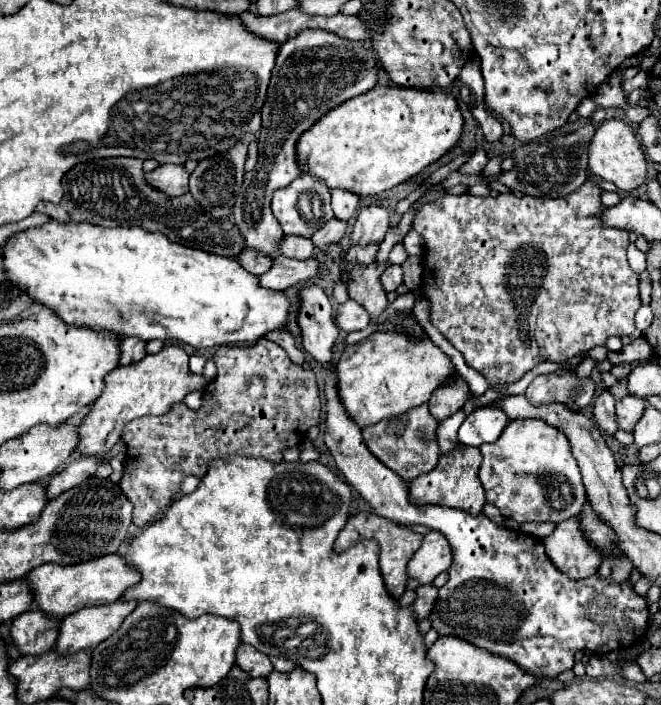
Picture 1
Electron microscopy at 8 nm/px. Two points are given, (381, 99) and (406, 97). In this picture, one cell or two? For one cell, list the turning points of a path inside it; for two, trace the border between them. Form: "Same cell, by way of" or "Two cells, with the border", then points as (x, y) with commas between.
Same cell, by way of (393, 95)

